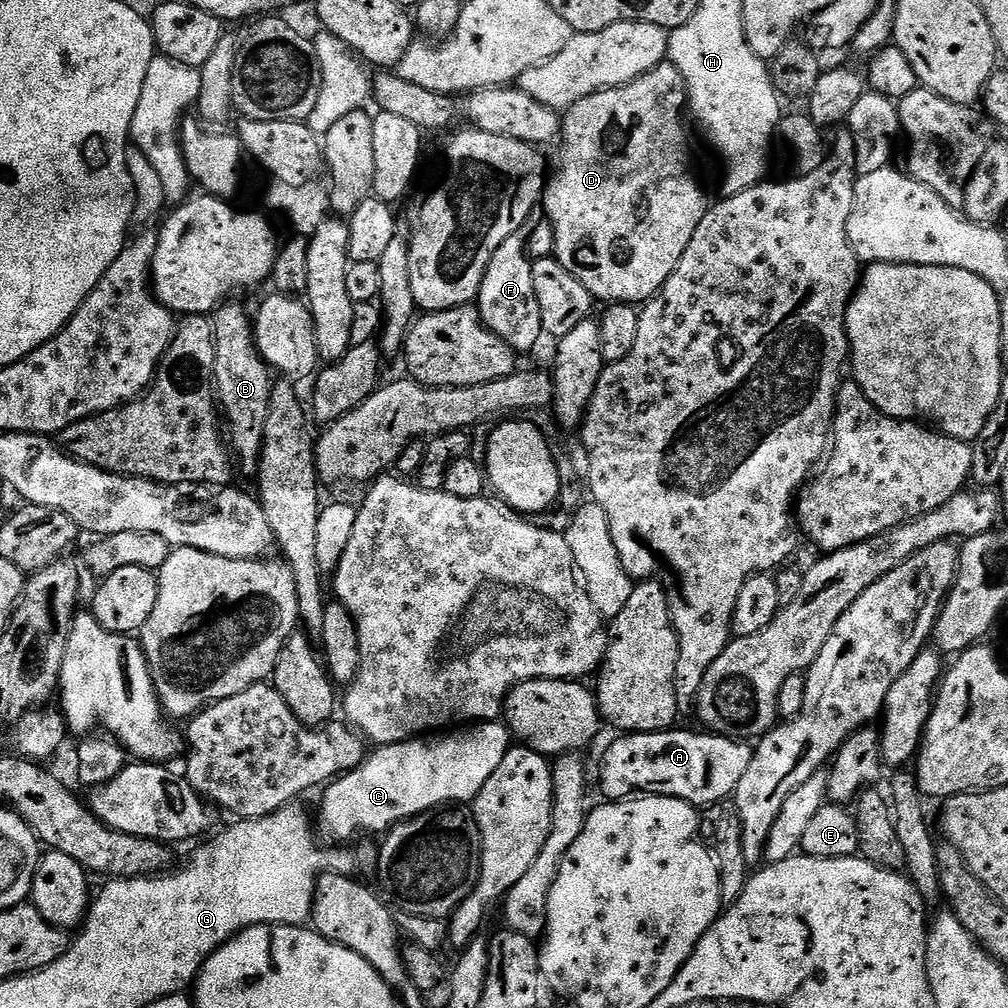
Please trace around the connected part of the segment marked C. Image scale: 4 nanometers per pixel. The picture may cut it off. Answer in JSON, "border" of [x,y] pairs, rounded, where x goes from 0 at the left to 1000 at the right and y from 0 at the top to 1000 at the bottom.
{"border":[[[472,716],[467,720],[456,720],[451,724],[441,725],[439,728],[429,728],[424,732],[410,732],[401,734],[398,738],[382,738],[372,743],[373,747],[365,748],[361,751],[359,758],[346,766],[336,769],[333,773],[320,783],[321,791],[317,794],[317,817],[315,813],[315,825],[318,830],[326,829],[329,835],[345,835],[341,833],[349,833],[357,824],[361,825],[377,825],[384,826],[386,821],[390,821],[395,815],[406,813],[409,810],[414,810],[416,806],[423,806],[427,802],[436,802],[438,800],[447,799],[449,796],[467,796],[471,794],[472,789],[478,784],[478,780],[482,780],[482,772],[486,772],[486,768],[490,768],[490,764],[494,764],[494,760],[498,757],[498,752],[502,752],[505,742],[509,741],[510,731],[504,724],[503,718],[499,716]]]}

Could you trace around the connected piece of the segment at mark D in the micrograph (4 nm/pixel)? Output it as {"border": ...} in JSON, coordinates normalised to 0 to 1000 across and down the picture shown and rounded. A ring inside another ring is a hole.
{"border":[[[660,62],[629,81],[585,93],[559,112],[556,152],[540,185],[538,210],[540,206],[543,221],[550,227],[550,257],[585,288],[588,299],[635,304],[652,294],[661,276],[677,260],[692,220],[700,216],[704,197],[690,172],[690,159],[679,128],[682,101],[677,73],[666,62]]]}

